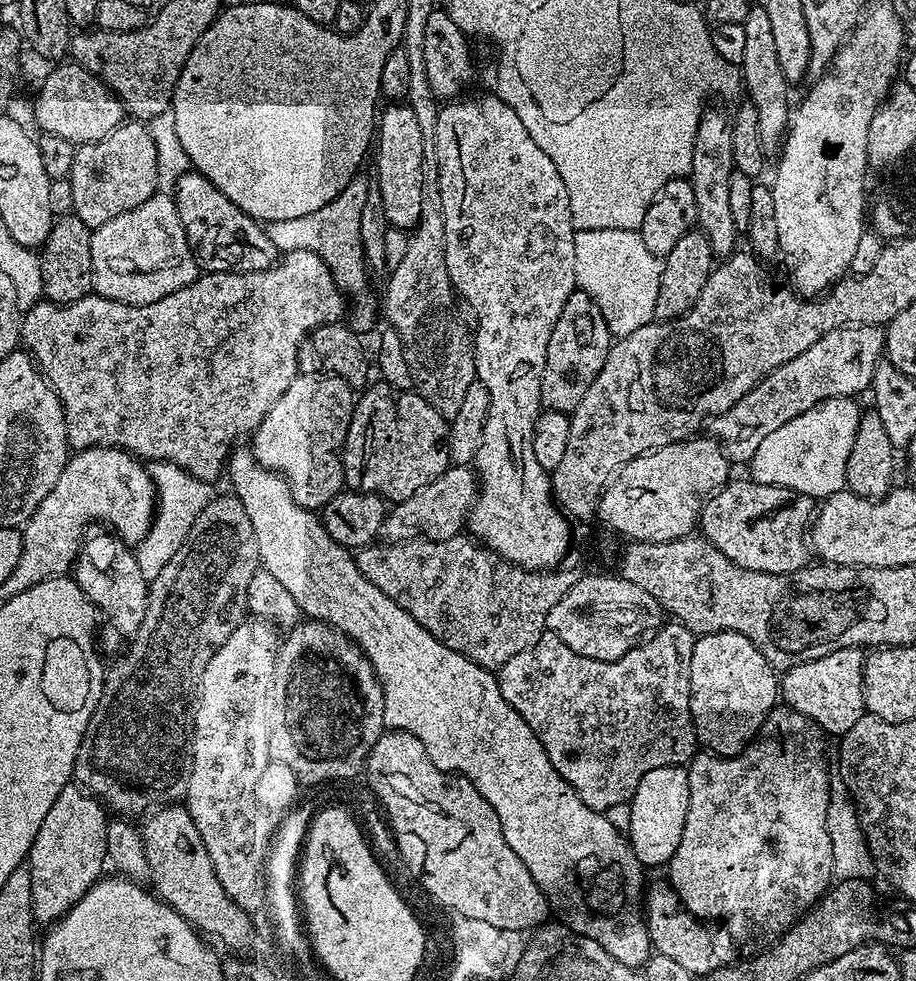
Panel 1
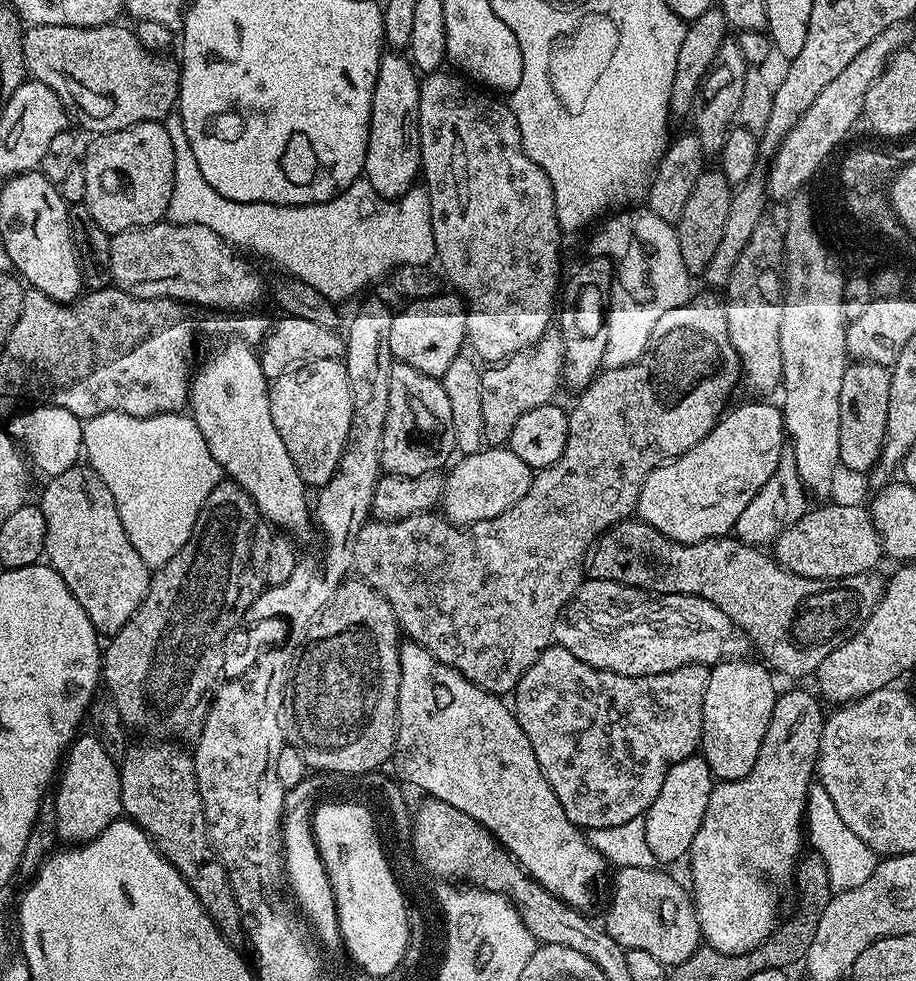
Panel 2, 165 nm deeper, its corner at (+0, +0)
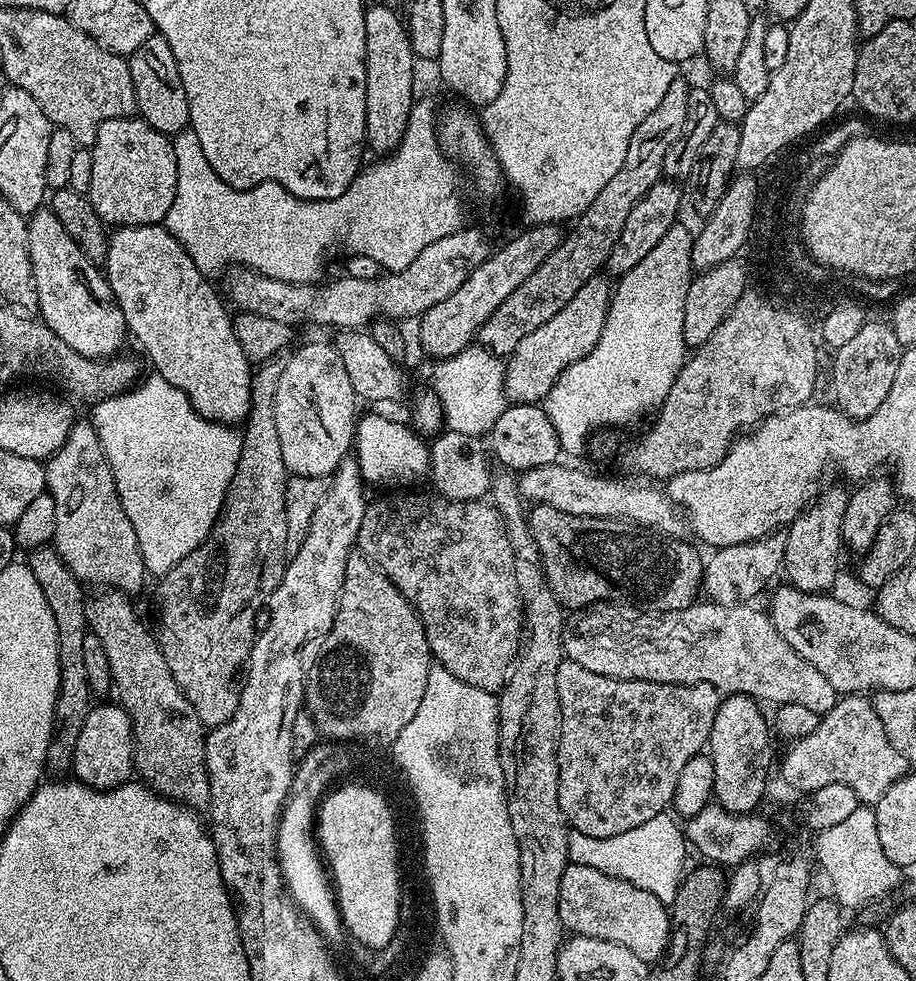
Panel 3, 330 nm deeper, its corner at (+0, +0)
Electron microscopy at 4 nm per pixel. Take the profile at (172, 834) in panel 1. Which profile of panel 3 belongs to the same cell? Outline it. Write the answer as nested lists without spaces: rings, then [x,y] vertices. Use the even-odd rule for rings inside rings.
[[[101,587],[93,591],[85,602],[85,616],[88,631],[93,641],[100,643],[104,656],[108,659],[108,672],[116,683],[118,703],[128,711],[132,719],[132,753],[136,763],[134,772],[153,792],[174,800],[177,804],[193,810],[207,809],[211,805],[210,786],[208,785],[208,767],[206,766],[206,750],[204,741],[206,729],[200,723],[198,714],[192,703],[182,694],[178,682],[174,682],[174,674],[170,674],[170,666],[166,666],[166,658],[162,654],[157,637],[148,633],[146,625],[140,621],[136,608],[132,605],[133,597],[117,588]]]

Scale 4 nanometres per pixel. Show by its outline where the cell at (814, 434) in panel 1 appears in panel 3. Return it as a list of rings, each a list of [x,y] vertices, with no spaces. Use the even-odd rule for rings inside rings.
[[[780,534],[763,536],[760,540],[738,546],[717,548],[711,554],[713,556],[709,555],[704,565],[703,595],[713,604],[748,604],[764,587],[767,589],[773,583],[771,580],[775,578],[776,571],[781,571],[784,537]]]

